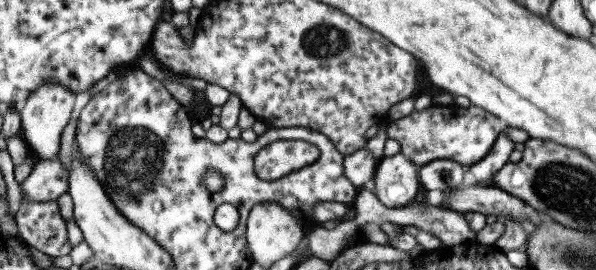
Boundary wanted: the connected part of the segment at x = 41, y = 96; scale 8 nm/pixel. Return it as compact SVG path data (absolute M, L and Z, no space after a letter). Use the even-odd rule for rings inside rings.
M44 80L40 86L36 86L26 96L25 102L18 108L20 117L19 133L26 142L30 155L34 155L36 159L40 160L57 157L60 134L71 117L72 109L76 103L75 96L70 88L58 84L56 80L48 80L48 82Z

